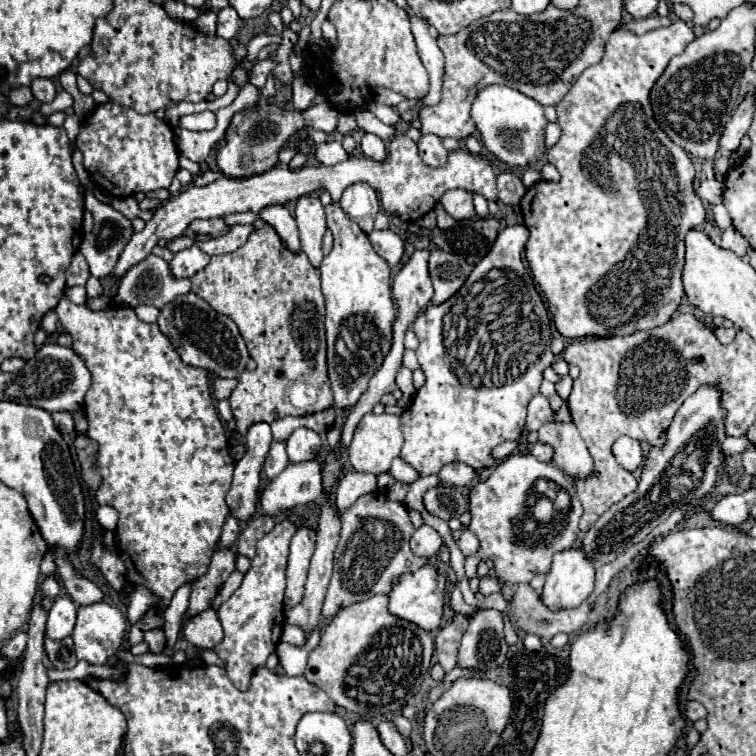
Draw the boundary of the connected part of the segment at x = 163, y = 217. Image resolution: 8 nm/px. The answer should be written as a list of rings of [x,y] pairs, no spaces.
[[[395,134],[389,142],[387,158],[381,162],[375,162],[365,156],[351,156],[345,162],[339,162],[331,168],[303,166],[299,170],[289,170],[285,166],[277,166],[277,168],[271,168],[263,174],[255,174],[249,178],[239,178],[239,180],[219,178],[217,182],[203,186],[203,188],[191,186],[185,192],[181,190],[179,194],[171,196],[167,204],[163,202],[155,210],[153,218],[145,224],[141,232],[135,232],[131,236],[127,248],[119,256],[119,262],[113,274],[123,276],[131,266],[145,260],[160,238],[167,241],[179,238],[195,218],[221,218],[221,216],[237,214],[237,212],[259,212],[269,204],[285,204],[293,198],[301,198],[319,188],[327,188],[331,198],[339,200],[343,190],[355,182],[367,182],[379,194],[379,202],[385,208],[385,212],[391,216],[397,214],[405,222],[415,222],[423,218],[427,212],[433,210],[433,206],[441,200],[441,196],[453,188],[477,192],[485,196],[487,200],[497,200],[495,172],[487,160],[471,154],[467,148],[459,148],[459,150],[449,152],[447,164],[443,168],[431,168],[421,160],[415,142],[409,136]]]

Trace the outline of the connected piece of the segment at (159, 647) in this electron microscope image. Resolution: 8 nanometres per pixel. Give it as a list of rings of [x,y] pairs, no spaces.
[[[153,628],[145,632],[145,642],[149,644],[151,652],[163,652],[165,650],[165,632],[163,628]]]

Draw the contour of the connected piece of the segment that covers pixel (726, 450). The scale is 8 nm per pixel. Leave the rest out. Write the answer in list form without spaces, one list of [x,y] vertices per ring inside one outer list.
[[[739,436],[739,438],[727,438],[725,442],[723,442],[723,454],[725,456],[729,456],[729,454],[741,454],[741,452],[745,452],[747,450],[747,446],[749,446],[749,440],[747,440],[747,436]]]

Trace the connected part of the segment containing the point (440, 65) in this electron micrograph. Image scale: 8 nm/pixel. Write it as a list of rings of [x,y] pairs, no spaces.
[[[409,16],[409,20],[411,20],[411,30],[413,30],[413,36],[415,36],[415,42],[417,42],[419,58],[421,58],[425,70],[429,72],[429,92],[427,92],[427,96],[423,96],[419,100],[407,100],[407,102],[411,104],[411,108],[415,108],[417,104],[435,106],[441,100],[445,58],[443,58],[437,42],[429,36],[427,22],[423,18],[417,18],[417,16]]]

